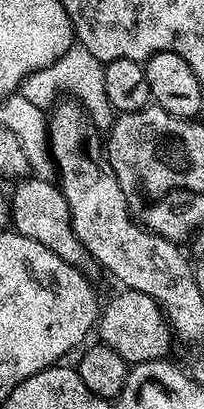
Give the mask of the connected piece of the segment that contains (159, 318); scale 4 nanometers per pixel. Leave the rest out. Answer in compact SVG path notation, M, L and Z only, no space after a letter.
M122 289L109 303L104 303L95 327L96 333L101 333L100 341L110 346L123 360L130 364L164 359L169 353L169 338L171 327L165 317L164 310L158 306L151 296L143 292Z

